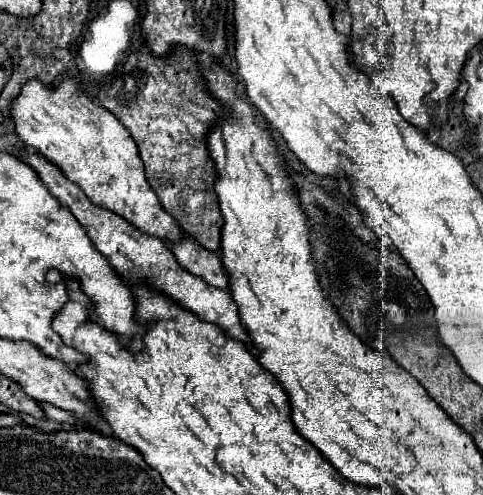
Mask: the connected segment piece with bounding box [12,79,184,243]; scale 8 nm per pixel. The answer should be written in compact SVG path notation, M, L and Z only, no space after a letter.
M72 79L64 81L58 89L46 89L38 81L28 81L12 103L12 117L18 137L56 165L94 205L124 217L148 235L168 239L172 243L184 237L178 223L164 211L156 193L148 185L144 163L140 161L130 133L110 111L90 101Z

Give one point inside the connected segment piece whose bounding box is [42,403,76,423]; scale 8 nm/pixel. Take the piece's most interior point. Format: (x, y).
(58, 415)

